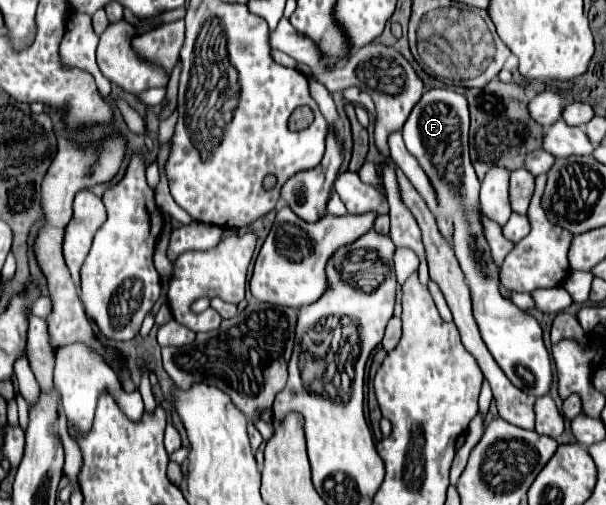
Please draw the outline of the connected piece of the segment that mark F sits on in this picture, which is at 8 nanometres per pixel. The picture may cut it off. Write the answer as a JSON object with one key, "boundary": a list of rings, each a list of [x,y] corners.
{"boundary":[[[428,89],[422,99],[414,105],[408,121],[402,127],[406,149],[418,159],[420,167],[428,175],[440,211],[454,225],[452,249],[464,271],[464,277],[472,295],[472,315],[478,323],[480,335],[504,375],[520,391],[542,397],[548,393],[552,383],[552,357],[542,341],[542,329],[538,321],[518,309],[510,299],[500,293],[498,265],[492,261],[488,243],[484,241],[480,225],[480,181],[474,173],[468,155],[468,103],[466,97],[450,89]]]}

